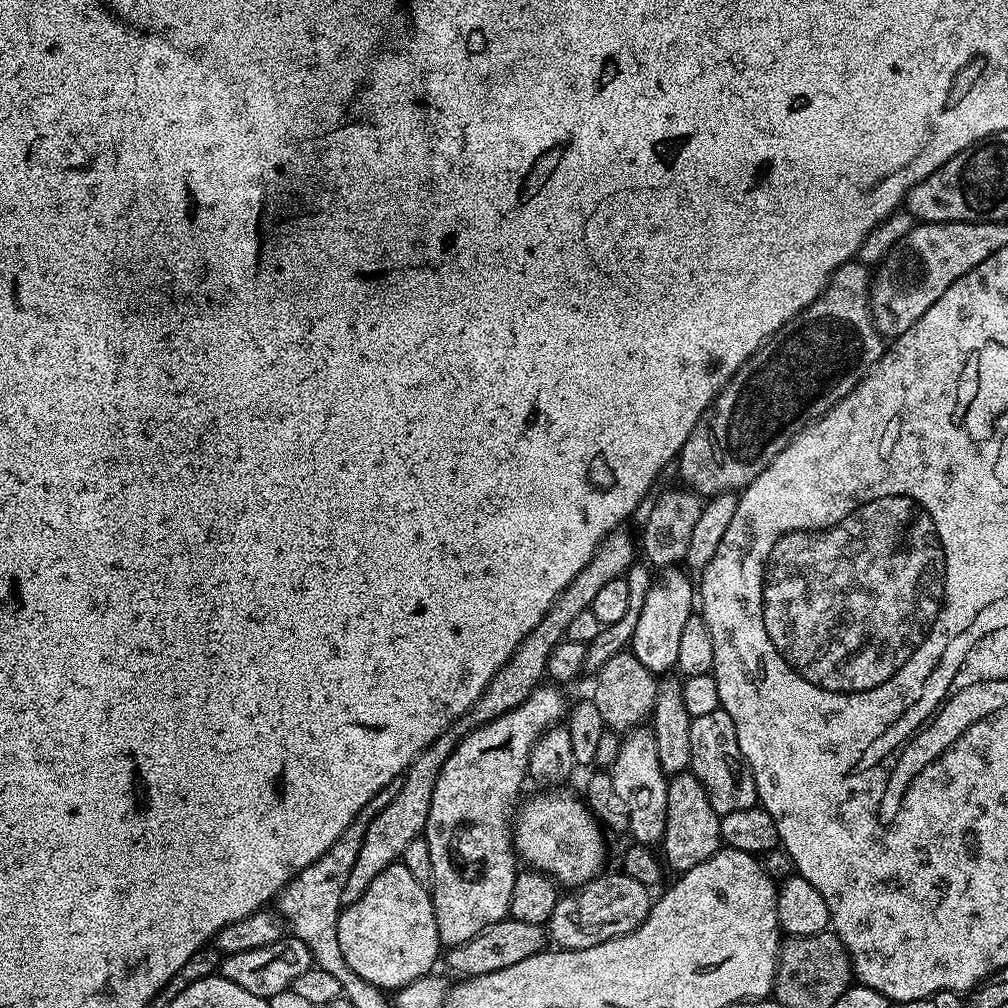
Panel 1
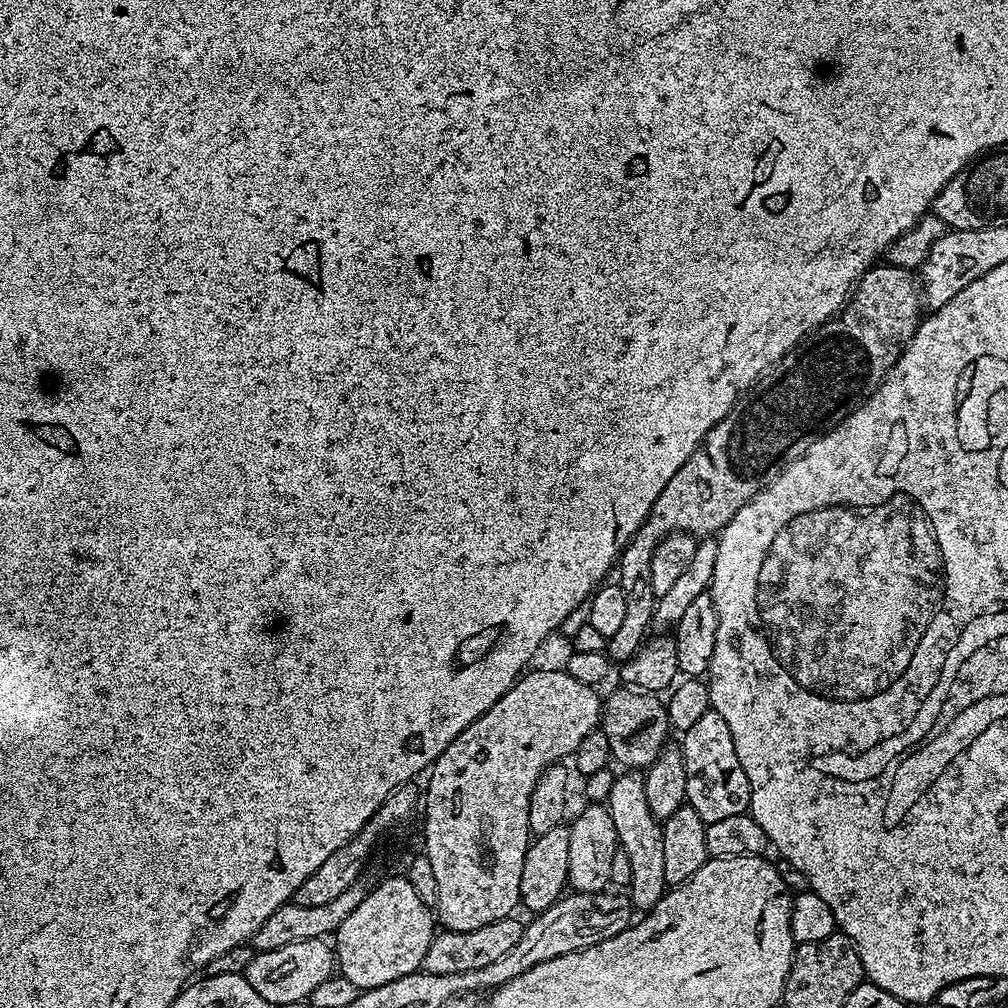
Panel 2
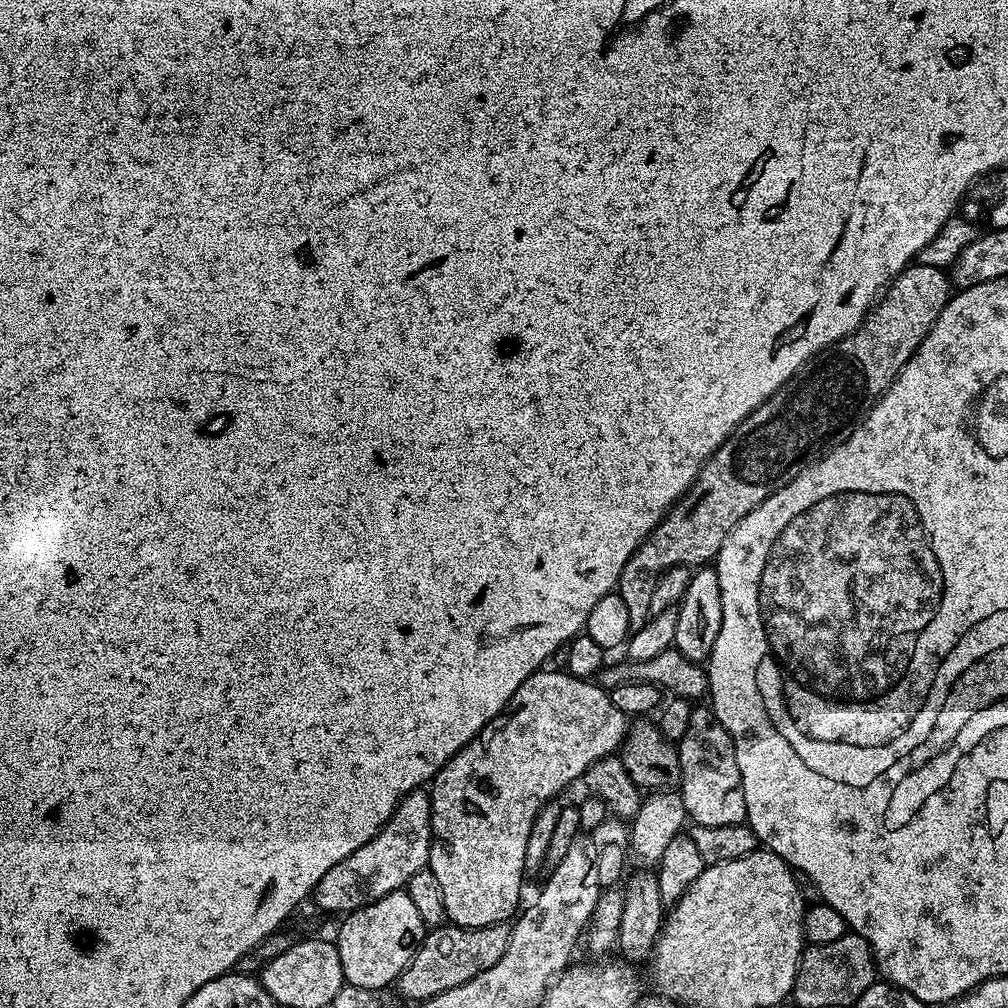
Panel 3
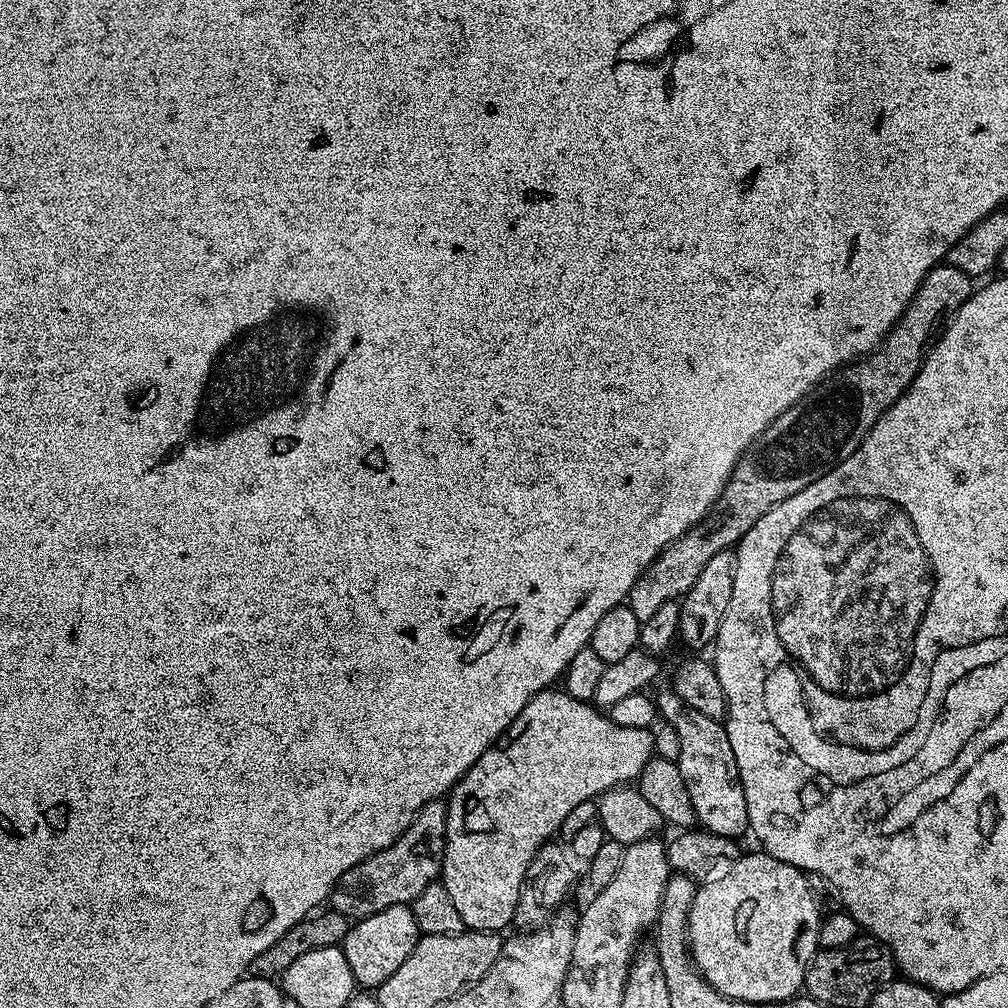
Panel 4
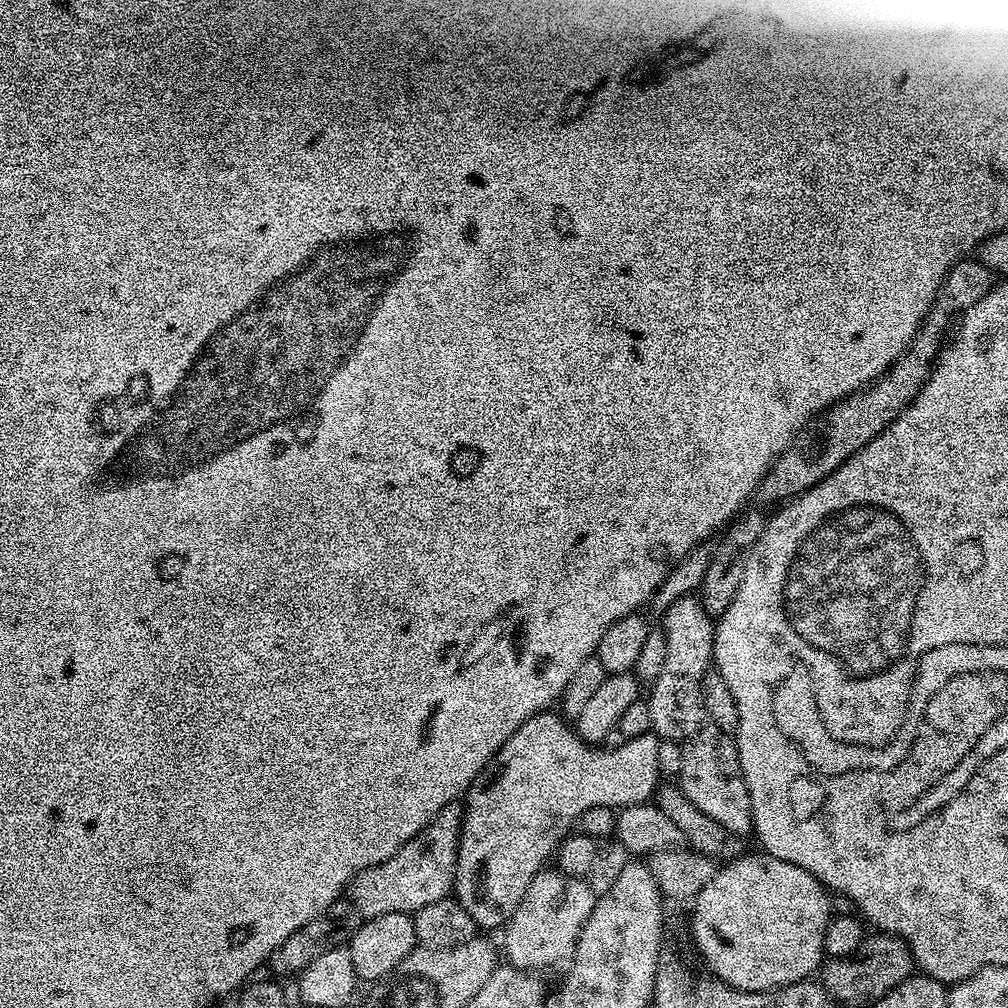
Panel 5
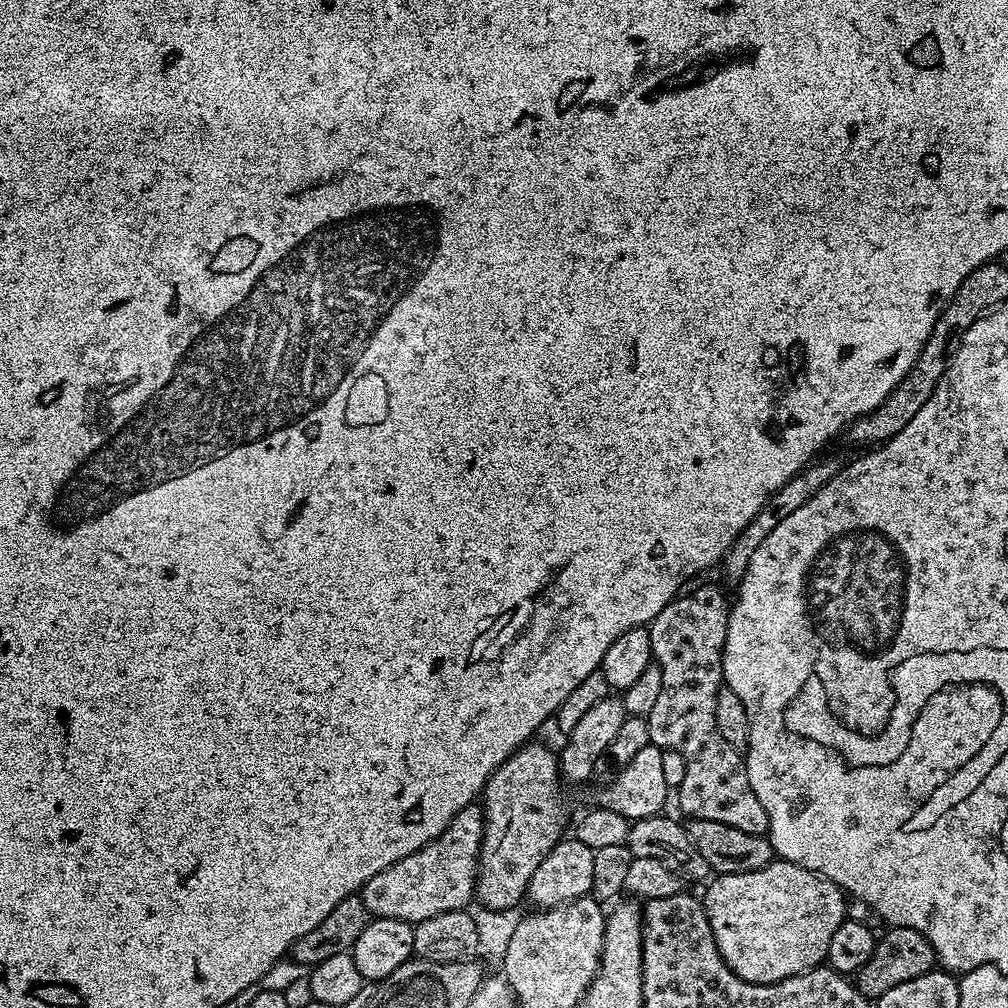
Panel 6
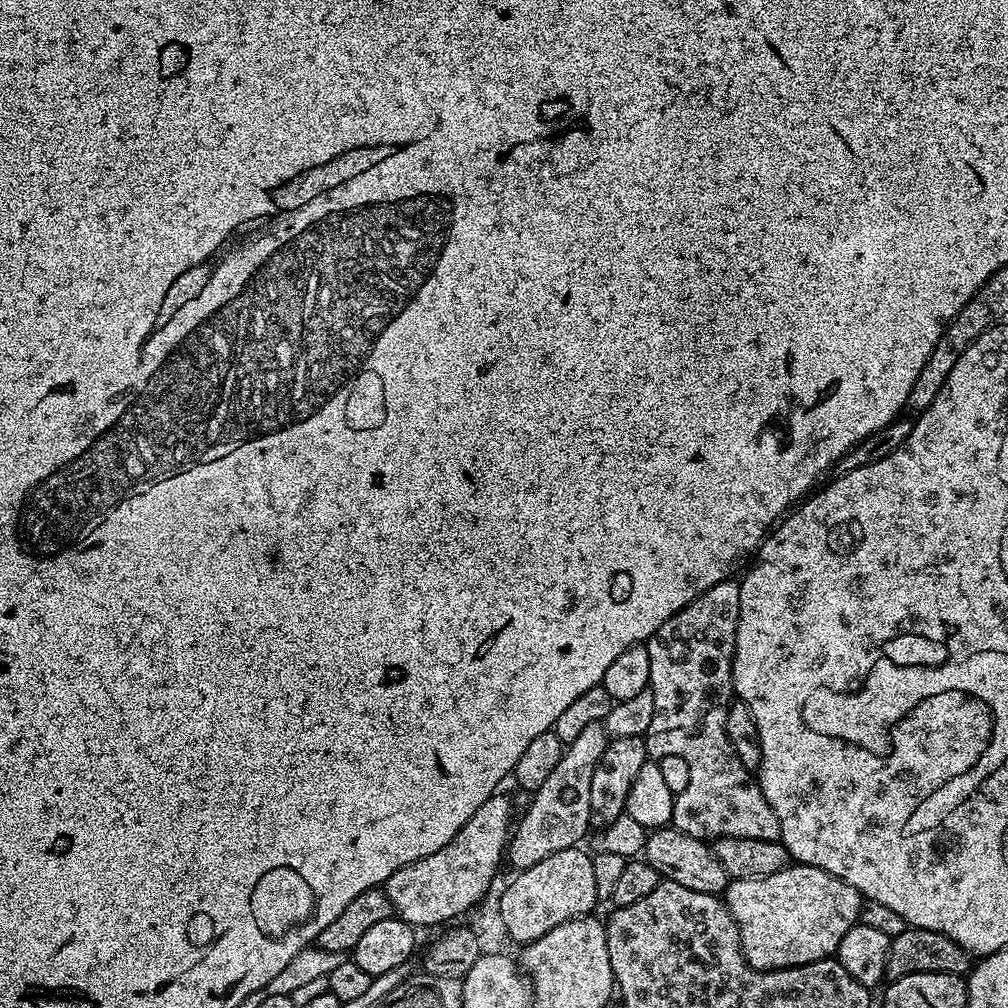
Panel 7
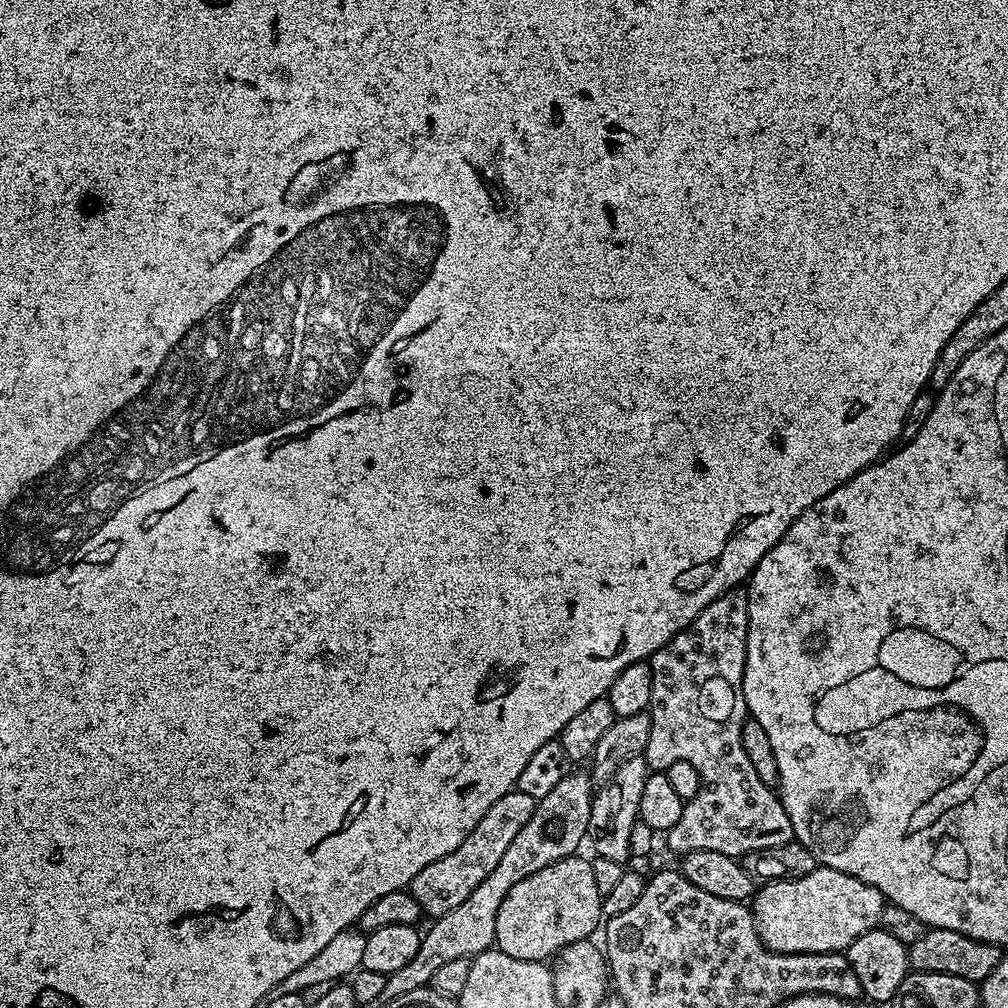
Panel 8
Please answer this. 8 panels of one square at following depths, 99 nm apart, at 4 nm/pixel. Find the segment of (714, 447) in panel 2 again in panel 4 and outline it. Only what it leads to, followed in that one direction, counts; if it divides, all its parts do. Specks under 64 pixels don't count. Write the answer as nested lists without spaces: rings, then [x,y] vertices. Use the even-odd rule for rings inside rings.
[[[947,262],[937,264],[926,274],[916,297],[875,352],[829,375],[803,400],[778,414],[778,418],[766,426],[764,433],[736,463],[732,479],[716,499],[716,507],[699,524],[694,524],[686,534],[660,551],[656,561],[649,564],[628,591],[626,603],[630,610],[634,610],[634,618],[638,618],[640,625],[662,607],[662,602],[685,596],[690,586],[698,582],[698,574],[702,574],[706,562],[710,562],[714,554],[729,551],[739,544],[746,530],[750,530],[766,510],[778,506],[778,502],[786,502],[786,498],[798,494],[798,490],[806,490],[810,482],[818,482],[818,478],[858,450],[878,418],[882,418],[885,410],[894,406],[910,382],[914,382],[940,315],[962,307],[973,291],[973,277]]]

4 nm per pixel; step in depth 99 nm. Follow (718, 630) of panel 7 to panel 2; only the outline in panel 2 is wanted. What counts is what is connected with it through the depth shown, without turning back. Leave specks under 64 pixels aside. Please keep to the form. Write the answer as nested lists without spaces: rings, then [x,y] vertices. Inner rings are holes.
[[[709,710],[690,730],[682,733],[682,751],[686,762],[686,804],[698,814],[700,821],[706,824],[719,822],[721,818],[731,818],[733,814],[748,812],[752,802],[752,787],[738,762],[738,750],[734,750],[734,738],[730,738],[730,726],[722,719],[722,714]]]

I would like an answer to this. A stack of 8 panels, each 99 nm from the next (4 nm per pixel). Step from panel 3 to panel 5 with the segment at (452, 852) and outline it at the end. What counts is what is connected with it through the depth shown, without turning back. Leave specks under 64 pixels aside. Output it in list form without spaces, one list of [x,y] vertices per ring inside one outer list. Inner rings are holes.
[[[545,710],[531,716],[526,722],[522,722],[522,726],[518,726],[518,730],[514,730],[514,734],[510,734],[510,738],[496,751],[492,761],[481,770],[478,778],[469,786],[466,795],[463,797],[464,805],[464,821],[460,827],[460,845],[456,851],[456,878],[454,881],[454,896],[460,901],[460,905],[466,910],[466,914],[470,914],[470,918],[481,929],[496,928],[507,924],[508,919],[514,914],[514,910],[518,910],[518,902],[522,902],[522,894],[526,894],[526,886],[530,886],[530,882],[534,882],[534,878],[545,867],[544,864],[553,859],[554,853],[560,847],[560,843],[573,831],[576,820],[582,814],[586,814],[586,810],[590,810],[590,806],[606,806],[613,810],[628,808],[631,804],[647,804],[655,797],[656,789],[661,783],[662,777],[658,770],[658,746],[660,740],[655,735],[649,734],[639,736],[633,740],[628,740],[625,744],[615,746],[593,746],[587,744],[575,730],[570,727],[569,721],[563,715],[557,714],[555,711]]]

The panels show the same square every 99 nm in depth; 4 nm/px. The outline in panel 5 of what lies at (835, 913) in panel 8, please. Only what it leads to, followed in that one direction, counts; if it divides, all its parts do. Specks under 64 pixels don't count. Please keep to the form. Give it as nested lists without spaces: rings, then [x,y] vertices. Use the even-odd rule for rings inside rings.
[[[745,854],[725,863],[696,895],[692,908],[692,940],[715,979],[740,992],[770,992],[809,979],[821,967],[824,935],[832,916],[829,893],[806,870],[767,854]]]

